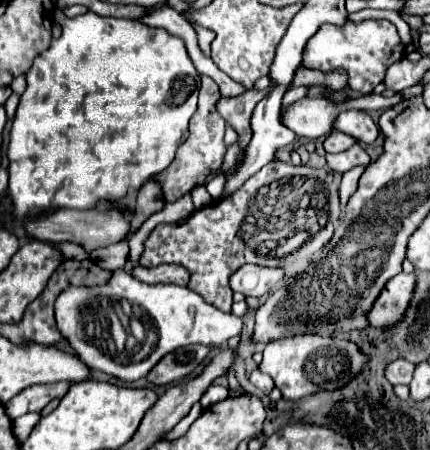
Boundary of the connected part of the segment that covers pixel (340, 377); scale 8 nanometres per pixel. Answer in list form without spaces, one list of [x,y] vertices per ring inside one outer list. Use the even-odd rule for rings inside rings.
[[[306,333],[298,337],[270,341],[264,349],[264,359],[258,365],[258,369],[274,379],[284,399],[298,401],[318,391],[342,389],[344,385],[348,385],[348,381],[352,381],[352,377],[358,377],[366,365],[368,357],[364,357],[364,353],[356,349],[356,343]]]

